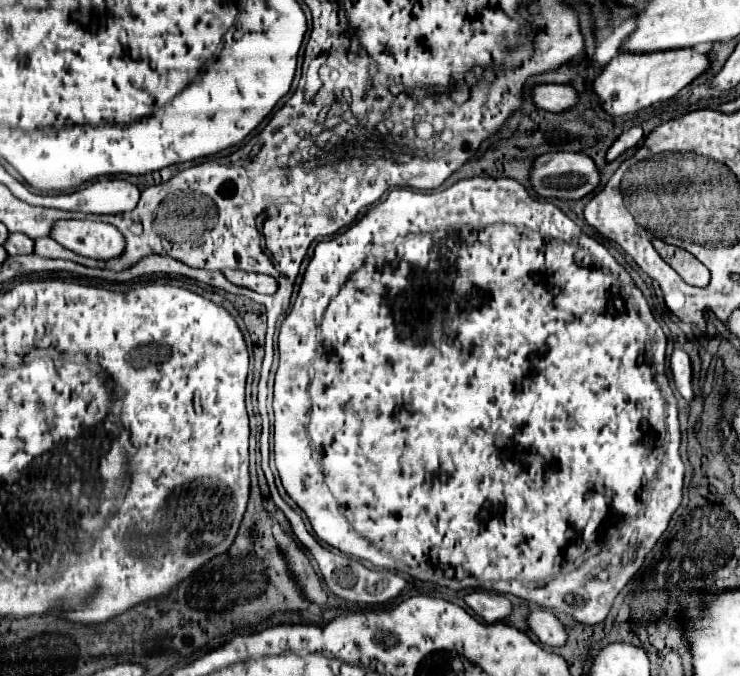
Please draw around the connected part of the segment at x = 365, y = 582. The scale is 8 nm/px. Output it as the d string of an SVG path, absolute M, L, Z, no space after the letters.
M273 491L271 497L275 499L277 507L279 507L279 509L287 515L287 519L291 521L291 527L293 527L295 537L311 551L311 555L313 555L315 561L319 563L321 577L323 577L323 581L327 583L327 589L329 589L331 593L335 593L335 595L339 595L339 597L343 597L343 599L355 601L355 603L379 605L379 603L385 603L385 601L389 601L389 599L395 599L395 597L403 591L403 587L407 585L407 581L405 581L403 577L399 577L399 575L393 573L393 571L385 571L385 569L369 569L369 567L363 567L359 561L355 561L355 559L351 559L351 557L339 557L339 555L331 553L327 547L323 547L323 545L307 531L301 515L299 515L291 505L287 505L275 491Z

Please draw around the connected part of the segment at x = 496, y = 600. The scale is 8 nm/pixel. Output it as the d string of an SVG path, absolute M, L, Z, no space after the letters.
M477 591L465 597L465 603L479 615L483 617L487 623L497 623L503 621L505 617L509 617L509 613L513 611L511 601L505 595L499 593L487 593L487 591Z

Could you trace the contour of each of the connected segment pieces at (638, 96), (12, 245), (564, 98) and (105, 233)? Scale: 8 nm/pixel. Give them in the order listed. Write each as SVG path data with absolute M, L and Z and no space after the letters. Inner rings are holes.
M665 49L657 53L617 53L611 63L595 79L593 89L601 99L601 105L611 115L633 115L653 103L673 99L693 79L711 69L709 53L695 49Z
M11 233L9 241L5 243L5 249L9 255L29 255L33 253L33 247L35 247L35 241L25 237L23 233Z
M537 85L533 89L533 101L545 111L563 113L577 105L577 91L573 85Z
M61 221L53 229L53 239L77 255L109 261L125 251L125 237L109 223Z

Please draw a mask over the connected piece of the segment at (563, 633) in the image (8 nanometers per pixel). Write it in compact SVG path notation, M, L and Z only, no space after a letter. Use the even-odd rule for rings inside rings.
M537 609L529 613L527 623L545 647L563 647L567 643L567 629L551 611Z

